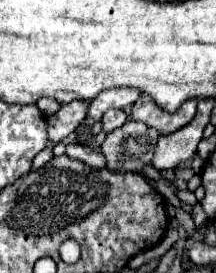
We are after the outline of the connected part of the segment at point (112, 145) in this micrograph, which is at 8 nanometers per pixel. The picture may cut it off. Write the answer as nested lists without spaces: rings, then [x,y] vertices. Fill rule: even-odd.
[[[128,119],[122,127],[108,133],[102,143],[102,153],[108,161],[108,169],[120,173],[138,173],[142,165],[152,163],[158,137],[160,133],[146,123]]]

